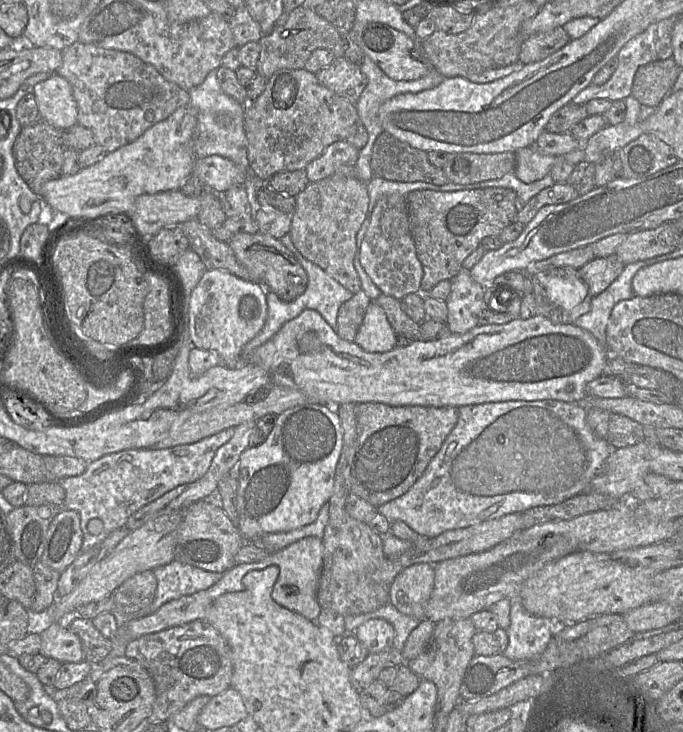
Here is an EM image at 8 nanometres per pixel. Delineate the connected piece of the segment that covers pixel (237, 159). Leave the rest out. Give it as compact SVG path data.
M216 70L209 72L199 86L191 88L189 95L189 105L197 112L197 124L193 136L196 159L220 155L239 167L248 169L247 139L244 131L245 106L222 91Z

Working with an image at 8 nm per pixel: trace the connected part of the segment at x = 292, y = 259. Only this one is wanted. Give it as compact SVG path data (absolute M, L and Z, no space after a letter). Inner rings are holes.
M262 233L234 234L227 242L237 260L246 268L252 281L260 283L266 291L275 293L281 300L289 302L304 293L308 275L294 254L280 239Z

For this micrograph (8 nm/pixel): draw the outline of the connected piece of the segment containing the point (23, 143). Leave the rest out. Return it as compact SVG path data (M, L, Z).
M43 120L21 129L13 145L15 167L20 177L39 197L42 198L42 186L46 182L61 176L66 150L62 142L62 130Z

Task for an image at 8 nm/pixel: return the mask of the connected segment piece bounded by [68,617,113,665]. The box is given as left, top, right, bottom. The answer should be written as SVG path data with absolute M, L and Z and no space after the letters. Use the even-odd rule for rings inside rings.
M77 617L68 628L80 638L84 661L92 665L101 663L113 649L113 641L98 631L91 619Z

